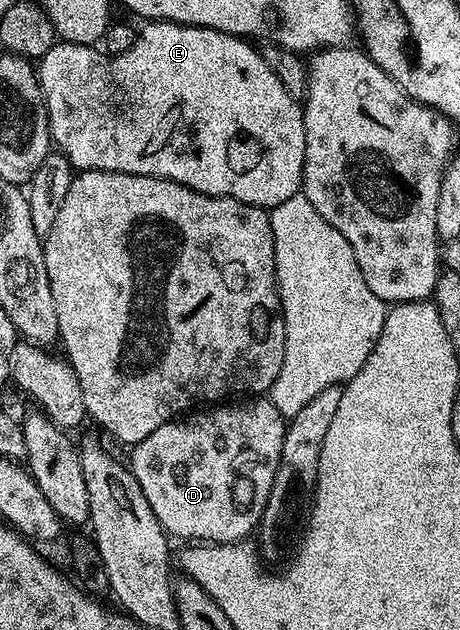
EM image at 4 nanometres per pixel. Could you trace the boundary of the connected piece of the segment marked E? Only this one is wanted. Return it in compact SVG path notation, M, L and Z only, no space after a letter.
M154 21L145 26L145 29L141 28L137 32L136 42L134 47L130 47L130 51L122 51L113 57L90 45L75 45L69 41L60 41L52 45L44 57L39 58L38 76L48 131L55 148L64 154L64 158L71 163L73 170L89 169L165 177L211 197L238 199L242 203L250 203L254 207L269 211L278 207L278 203L286 203L286 199L297 196L304 183L304 152L306 151L304 110L301 102L289 95L286 87L282 87L282 79L278 79L278 75L274 75L266 59L262 59L259 48L245 38L235 37L229 33L219 33L197 25Z

